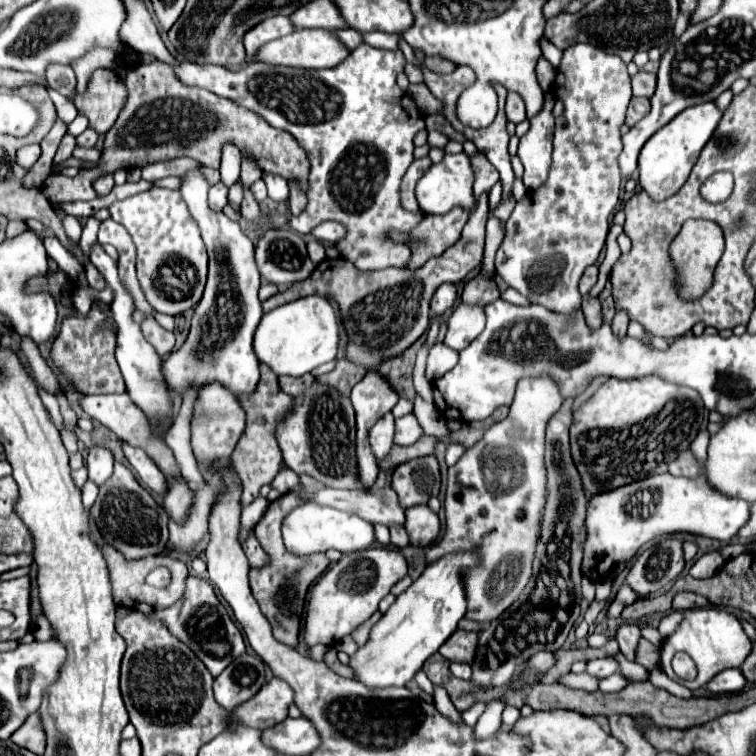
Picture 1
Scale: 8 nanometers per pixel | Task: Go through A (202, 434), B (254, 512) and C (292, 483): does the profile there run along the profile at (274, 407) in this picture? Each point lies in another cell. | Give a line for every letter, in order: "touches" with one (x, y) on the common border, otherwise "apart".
A: touches (244, 431)
B: touches (250, 503)
C: touches (275, 476)

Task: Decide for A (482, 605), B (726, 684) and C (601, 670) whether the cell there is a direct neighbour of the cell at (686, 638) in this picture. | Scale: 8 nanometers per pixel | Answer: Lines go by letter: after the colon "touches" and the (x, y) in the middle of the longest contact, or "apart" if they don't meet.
A: apart
B: touches (718, 673)
C: apart

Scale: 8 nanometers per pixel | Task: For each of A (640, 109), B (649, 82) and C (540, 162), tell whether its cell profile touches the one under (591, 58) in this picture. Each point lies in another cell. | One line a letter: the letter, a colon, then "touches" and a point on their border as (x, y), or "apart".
A: touches (626, 109)
B: touches (631, 87)
C: touches (551, 159)

